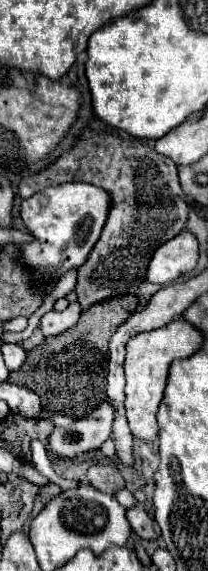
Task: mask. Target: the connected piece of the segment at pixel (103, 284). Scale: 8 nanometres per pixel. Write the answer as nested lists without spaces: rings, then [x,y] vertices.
[[[84,130],[76,144],[62,152],[62,156],[48,168],[24,178],[18,186],[18,196],[28,198],[46,186],[66,182],[86,182],[102,186],[110,194],[110,210],[88,262],[78,270],[78,302],[82,308],[94,302],[128,294],[132,286],[146,280],[148,262],[158,246],[178,236],[188,222],[186,196],[178,182],[176,164],[160,156],[148,142],[122,140],[112,134]]]

